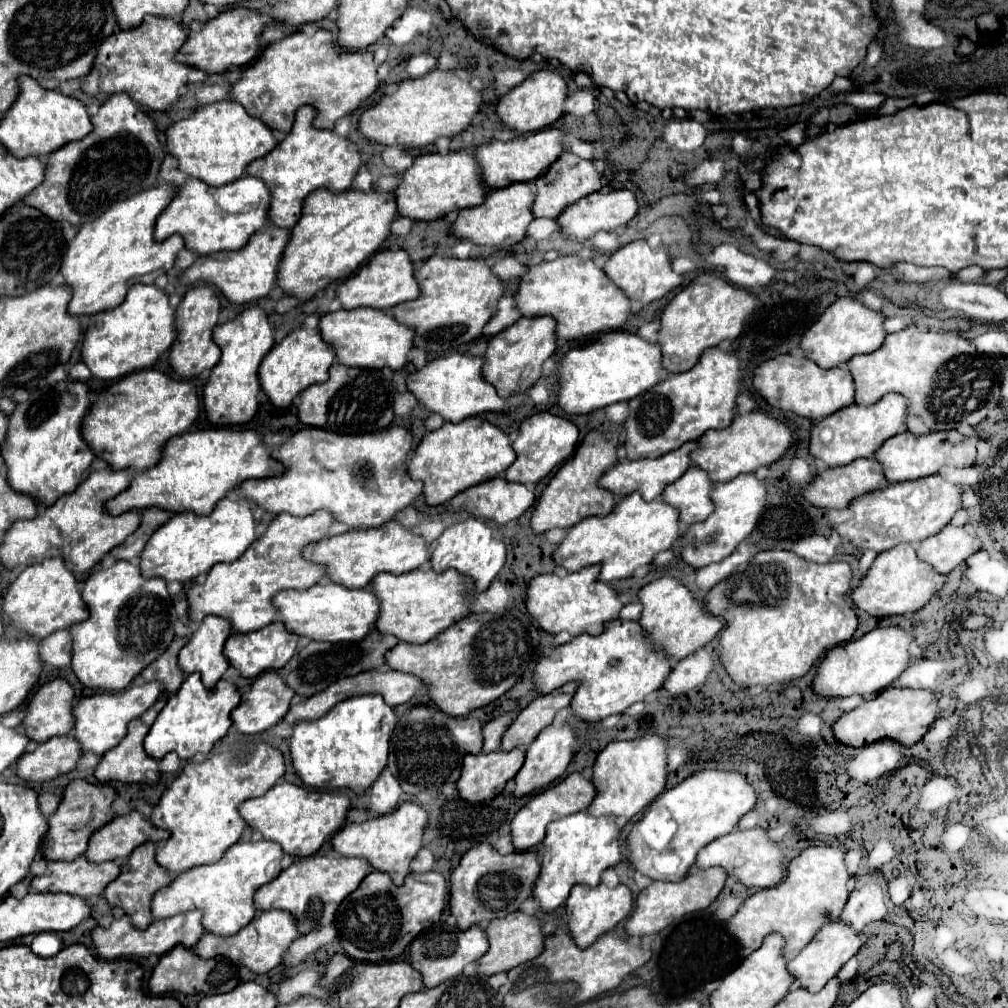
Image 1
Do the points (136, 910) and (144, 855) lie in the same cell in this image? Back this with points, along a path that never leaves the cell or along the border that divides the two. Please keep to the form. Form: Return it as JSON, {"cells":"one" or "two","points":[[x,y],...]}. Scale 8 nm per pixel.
{"cells":"one","points":[[154,877]]}

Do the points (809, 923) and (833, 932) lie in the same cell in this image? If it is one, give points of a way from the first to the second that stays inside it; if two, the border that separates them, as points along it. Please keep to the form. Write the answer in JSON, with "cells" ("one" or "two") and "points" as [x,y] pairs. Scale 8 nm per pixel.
{"cells":"two","points":[[790,958],[796,956],[804,949],[814,939],[816,933],[822,930],[824,925],[839,920]]}

